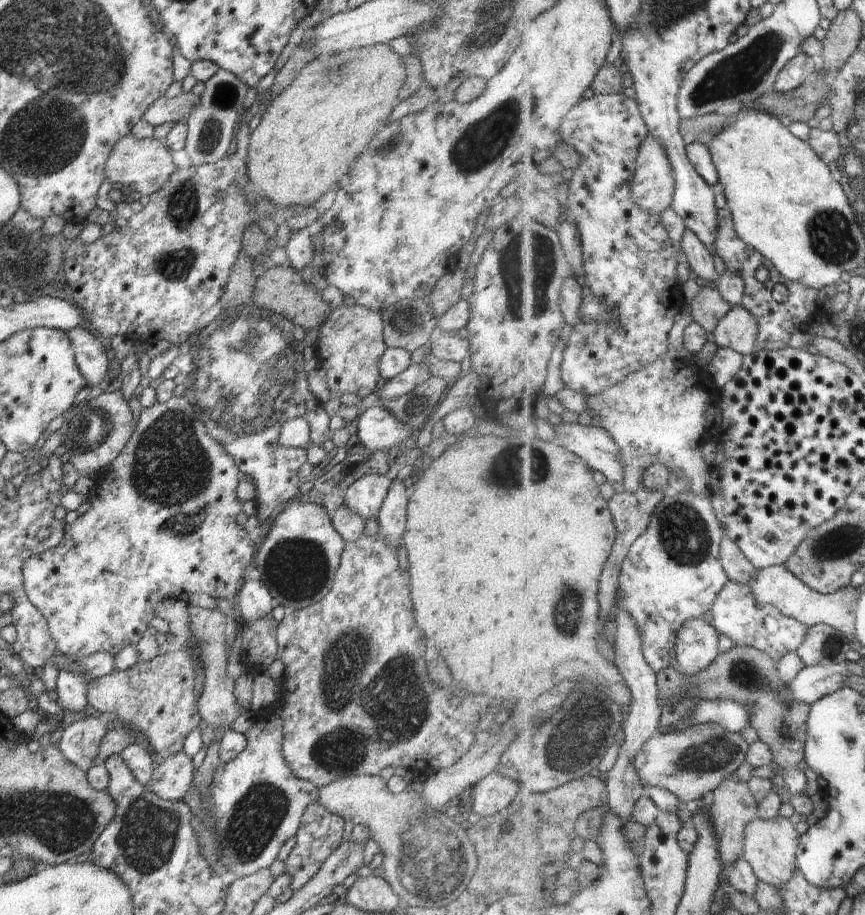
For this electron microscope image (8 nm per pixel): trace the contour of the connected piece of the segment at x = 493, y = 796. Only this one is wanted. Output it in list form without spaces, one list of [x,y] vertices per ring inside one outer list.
[[[496,772],[490,773],[473,786],[472,811],[481,817],[492,816],[513,806],[519,791],[517,782]]]

